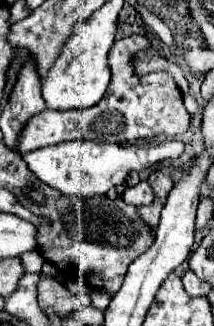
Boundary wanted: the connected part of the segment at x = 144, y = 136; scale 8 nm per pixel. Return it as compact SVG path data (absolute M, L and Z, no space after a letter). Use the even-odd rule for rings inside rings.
M134 34L134 36L126 36L122 40L116 40L110 54L108 54L108 66L112 70L112 80L108 86L106 96L92 108L86 110L66 110L66 112L58 112L58 110L44 110L40 114L34 114L34 118L30 118L30 122L26 122L26 126L22 128L22 138L18 140L18 152L24 156L32 150L50 146L50 144L60 144L66 140L104 140L104 142L136 142L140 140L150 140L156 138L160 134L166 136L180 136L188 130L190 126L190 114L184 108L182 102L182 92L176 86L174 78L160 70L160 72L150 72L150 74L136 74L134 68L134 56L140 50L150 48L150 40L146 36Z

